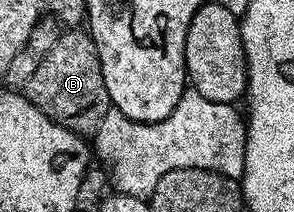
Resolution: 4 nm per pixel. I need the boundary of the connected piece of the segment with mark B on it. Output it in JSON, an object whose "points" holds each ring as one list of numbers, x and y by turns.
{"points":[[63,32,58,38,56,47,52,47,52,51,48,51,44,63,40,63,40,67,36,67,32,79,28,79,28,83,24,87,24,96,44,115,48,115,48,119,55,121,60,127,79,135,97,133,104,115,112,106,108,87,104,85,104,71,100,67,100,55,96,51,96,43,90,38,89,32]]}

